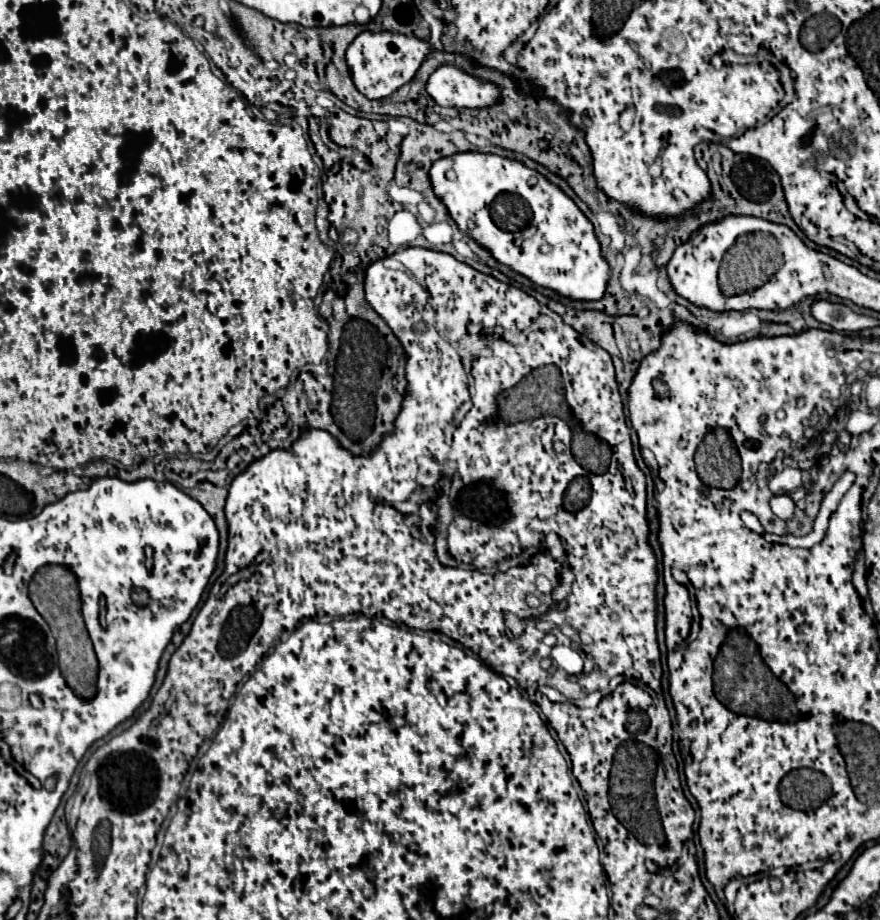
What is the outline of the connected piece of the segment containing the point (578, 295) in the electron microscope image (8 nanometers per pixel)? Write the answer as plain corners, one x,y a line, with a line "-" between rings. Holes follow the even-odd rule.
465,152
437,160
429,170
429,180
433,194
443,202
457,228
489,250
499,264
509,266
513,272
529,278
533,284
555,290
565,298
575,298
581,302
603,298
609,280
609,264
601,256
601,246
595,238
591,222
565,192
547,182
539,172
521,162
495,154
-
541,244
547,244
549,252
541,254

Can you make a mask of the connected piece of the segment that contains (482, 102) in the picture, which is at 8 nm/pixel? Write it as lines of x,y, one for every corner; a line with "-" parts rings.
455,66
437,68
427,82
429,96
441,106
483,108
499,102
499,88
467,76

